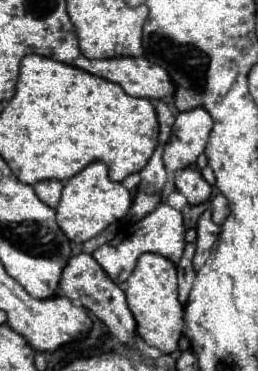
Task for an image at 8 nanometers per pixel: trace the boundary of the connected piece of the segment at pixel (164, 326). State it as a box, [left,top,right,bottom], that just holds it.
[127,252,183,354]

